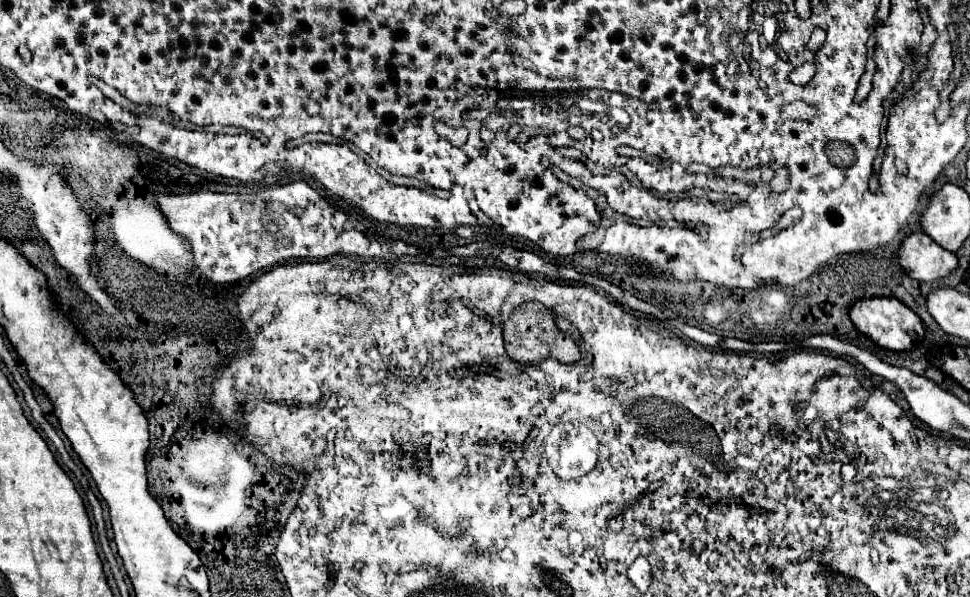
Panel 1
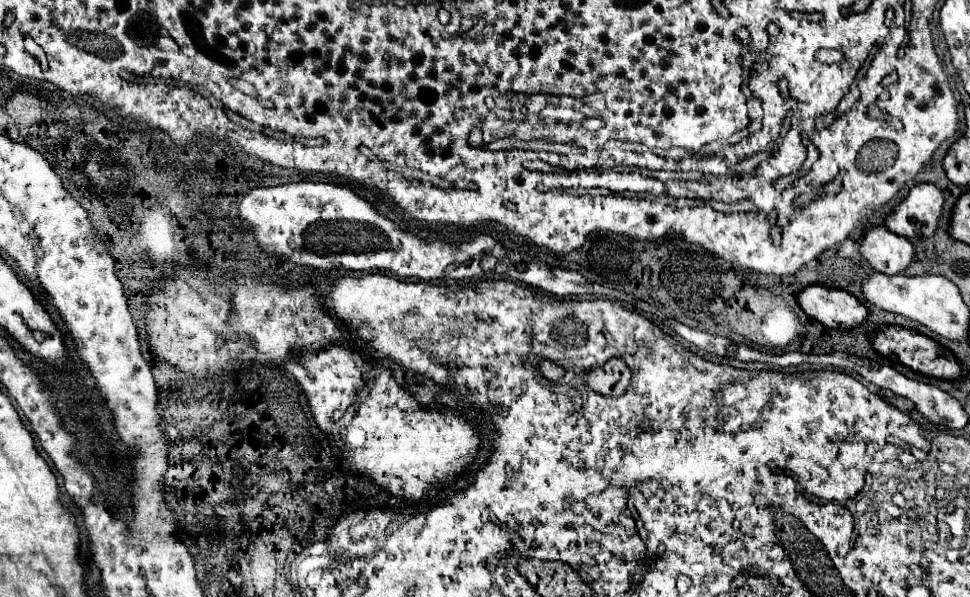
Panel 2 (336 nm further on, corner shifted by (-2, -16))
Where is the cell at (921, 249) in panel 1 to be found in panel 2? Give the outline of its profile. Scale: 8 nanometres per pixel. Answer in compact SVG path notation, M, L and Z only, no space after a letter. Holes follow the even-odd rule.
M886 226L866 228L860 252L874 270L890 276L906 270L914 262L912 242L890 232Z

